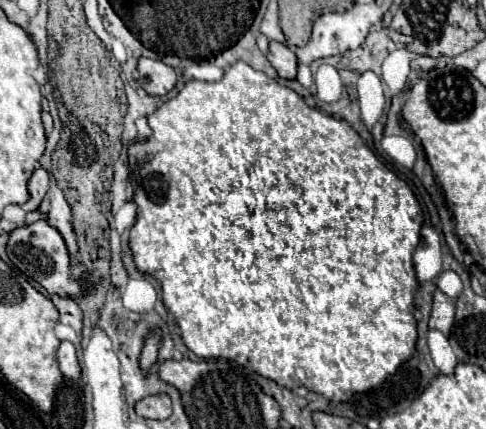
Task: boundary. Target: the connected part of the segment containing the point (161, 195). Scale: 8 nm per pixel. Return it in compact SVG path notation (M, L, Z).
M237 61L221 81L187 81L177 97L165 101L147 119L153 137L145 143L131 143L129 147L131 153L149 153L149 161L139 167L137 175L131 173L129 177L133 201L137 203L137 223L131 227L129 245L137 269L161 281L163 303L181 327L185 345L195 355L203 359L221 357L235 361L287 389L305 385L327 401L349 401L355 393L379 387L411 357L417 341L417 321L413 313L415 293L419 289L413 273L413 251L421 241L423 211L411 187L375 157L369 145L347 121L309 107L293 89L279 85L275 79L267 77L263 71L255 71L245 61Z

